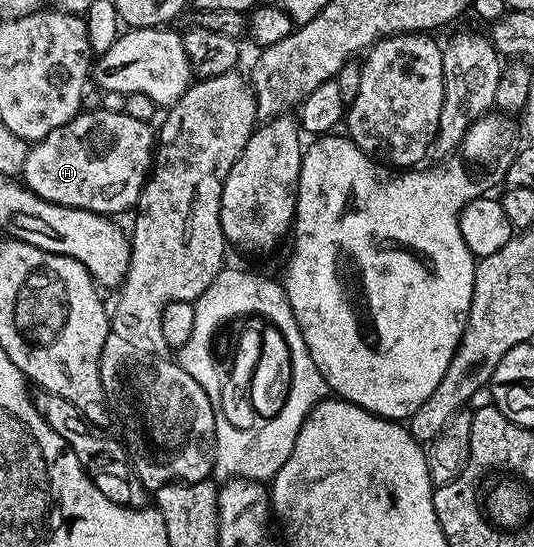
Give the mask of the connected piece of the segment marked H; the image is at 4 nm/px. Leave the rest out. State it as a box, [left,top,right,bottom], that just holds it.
[20,109,155,215]

